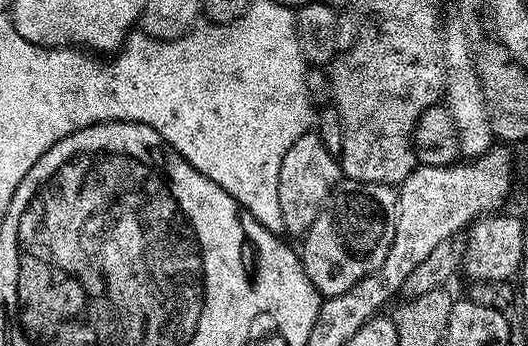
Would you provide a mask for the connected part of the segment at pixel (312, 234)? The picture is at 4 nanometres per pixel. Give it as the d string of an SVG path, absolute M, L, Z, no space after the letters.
M344 179L333 187L328 200L302 237L298 254L306 277L327 297L346 293L362 277L374 273L394 241L397 188L387 183L363 183Z

